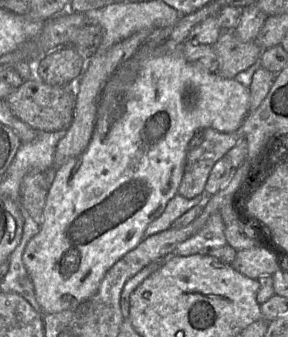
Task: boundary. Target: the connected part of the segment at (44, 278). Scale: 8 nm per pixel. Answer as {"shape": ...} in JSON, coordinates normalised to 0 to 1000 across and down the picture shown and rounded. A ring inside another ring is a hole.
{"shape":[[[628,136],[611,148],[556,154],[556,160],[524,160],[493,181],[472,231],[434,273],[403,323],[392,329],[337,329],[326,389],[295,448],[274,463],[243,469],[222,490],[191,504],[184,540],[163,570],[139,682],[94,721],[80,751],[83,789],[115,840],[128,896],[153,932],[201,929],[257,914],[319,881],[337,866],[368,807],[438,751],[483,727],[500,706],[510,671],[559,638],[583,596],[618,576],[656,445],[656,418],[681,389],[729,377],[774,395],[819,392],[837,380],[844,356],[865,332],[865,255],[840,249],[816,231],[781,231],[757,214],[729,214],[656,184],[632,160]]]}

